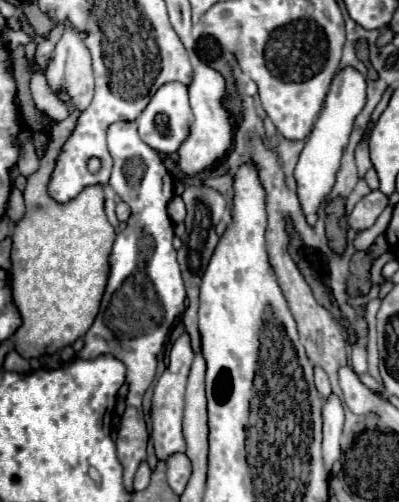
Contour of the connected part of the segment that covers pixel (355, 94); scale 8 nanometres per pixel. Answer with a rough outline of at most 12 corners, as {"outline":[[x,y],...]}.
{"outline":[[337,72],[295,168],[309,226],[331,194],[365,76]]}

